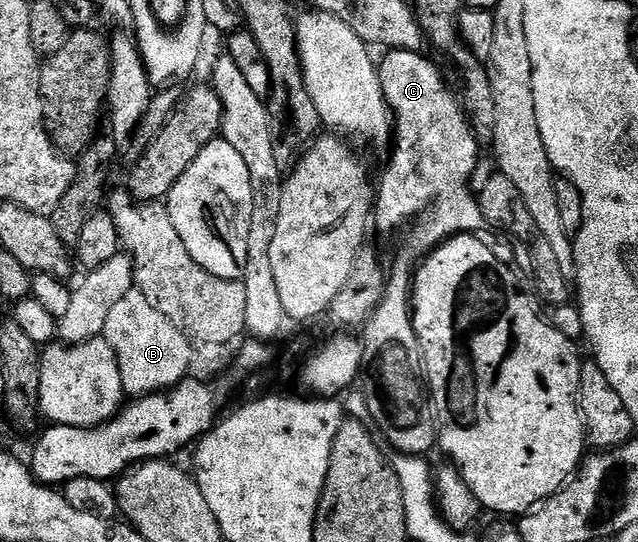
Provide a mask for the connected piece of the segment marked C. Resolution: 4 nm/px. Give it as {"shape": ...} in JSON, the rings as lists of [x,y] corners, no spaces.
{"shape":[[[395,48],[387,51],[376,67],[380,86],[384,90],[386,104],[392,117],[392,149],[394,153],[386,164],[386,173],[382,176],[382,185],[376,188],[376,228],[382,232],[394,232],[400,229],[412,216],[430,208],[426,216],[418,220],[406,249],[399,254],[393,268],[391,266],[382,301],[376,306],[372,317],[364,325],[364,371],[360,376],[360,387],[366,393],[368,410],[374,424],[382,427],[390,444],[402,454],[426,454],[436,444],[436,417],[434,403],[430,397],[429,381],[426,379],[422,350],[418,346],[418,335],[412,319],[412,299],[414,274],[420,263],[418,252],[425,253],[438,247],[444,240],[459,234],[478,234],[487,227],[482,211],[478,209],[478,197],[475,189],[470,189],[470,179],[478,168],[478,147],[480,141],[470,129],[462,101],[452,91],[445,75],[433,59],[425,60],[422,52],[409,52],[407,48]]]}

